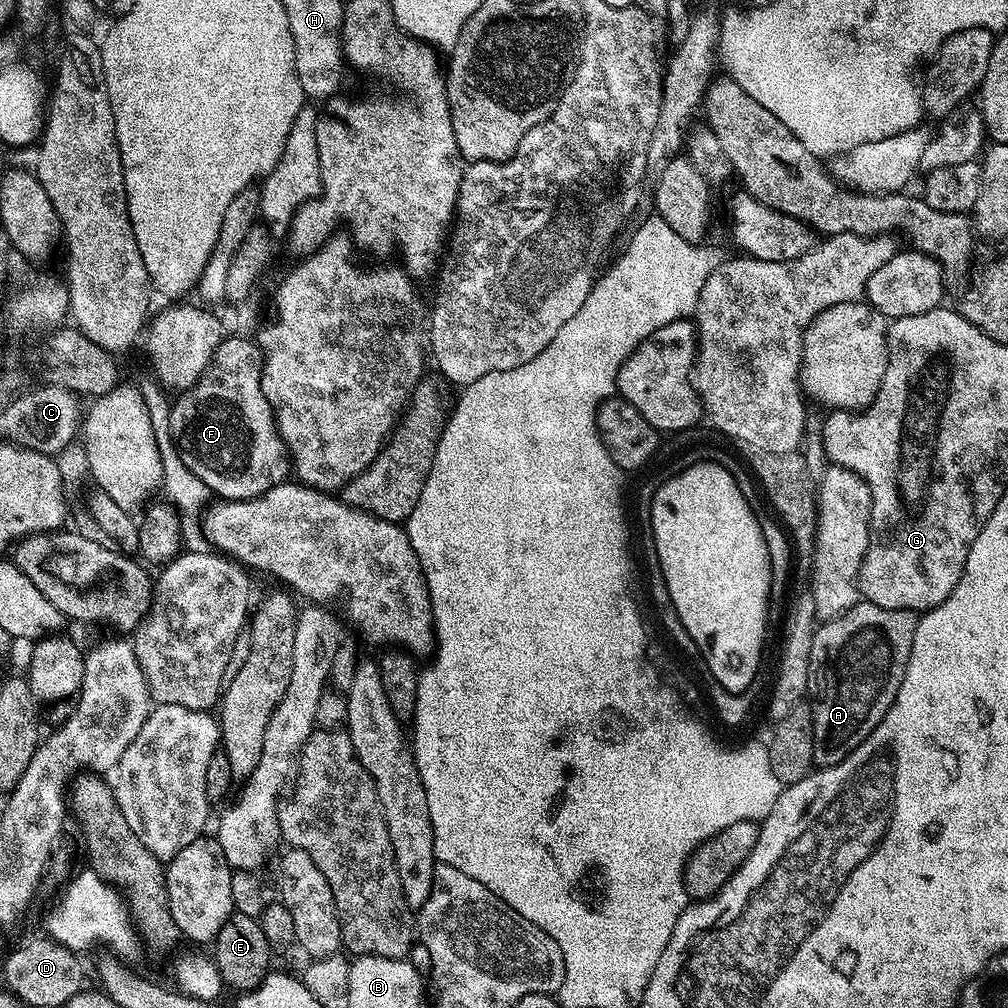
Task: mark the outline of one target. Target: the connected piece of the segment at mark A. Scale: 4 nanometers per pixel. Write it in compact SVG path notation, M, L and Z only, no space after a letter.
M861 599L850 610L833 620L823 621L817 627L810 646L810 674L808 690L810 693L810 711L812 713L812 729L814 730L813 765L817 769L829 768L842 758L846 758L886 718L886 710L894 702L898 694L898 686L902 686L902 678L906 674L906 666L910 662L910 650L914 646L917 613L902 610L890 610L882 606L874 606L869 600Z

